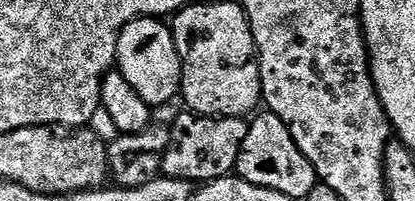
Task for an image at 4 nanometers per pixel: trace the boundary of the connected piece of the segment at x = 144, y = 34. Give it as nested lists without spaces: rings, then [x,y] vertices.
[[[140,17],[120,33],[116,48],[118,71],[142,95],[147,105],[159,107],[167,101],[177,100],[180,93],[180,56],[172,38],[172,30],[163,20]]]

